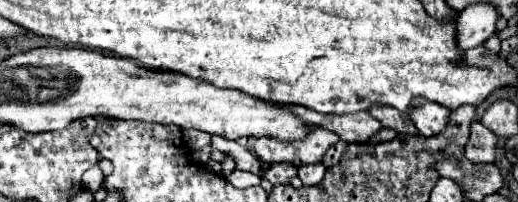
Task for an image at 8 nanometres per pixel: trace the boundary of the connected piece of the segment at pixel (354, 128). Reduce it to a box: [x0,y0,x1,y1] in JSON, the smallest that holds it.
[286,106,382,142]

